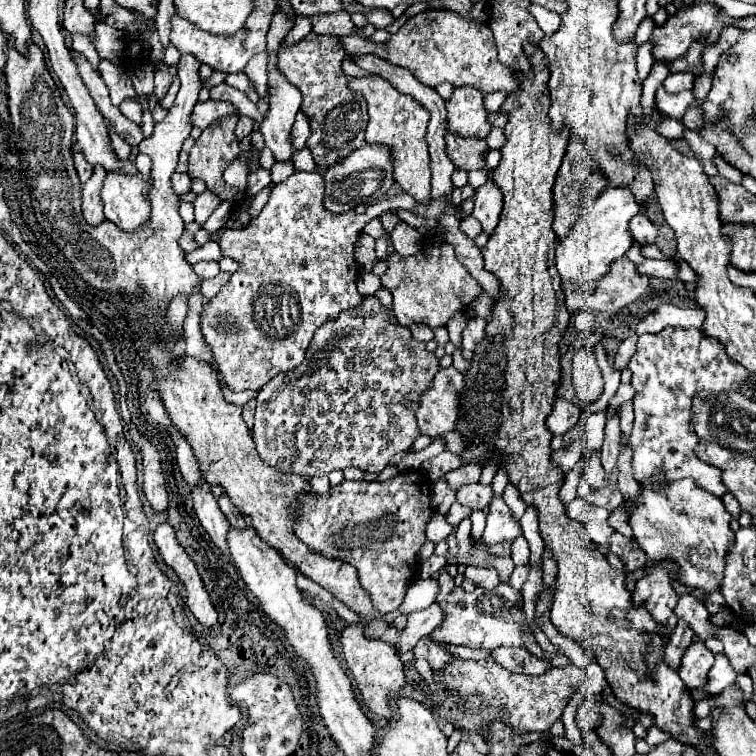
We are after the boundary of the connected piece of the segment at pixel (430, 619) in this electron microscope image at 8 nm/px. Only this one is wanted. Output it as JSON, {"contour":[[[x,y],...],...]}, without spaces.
{"contour":[[[433,603],[431,607],[423,611],[409,613],[409,621],[403,629],[403,637],[399,641],[399,651],[409,651],[415,647],[415,643],[429,635],[433,629],[437,629],[443,623],[443,609],[439,609],[439,603]]]}

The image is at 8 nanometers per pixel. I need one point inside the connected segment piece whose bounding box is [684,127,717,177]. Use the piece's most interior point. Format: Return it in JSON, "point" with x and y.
{"point":[706,152]}

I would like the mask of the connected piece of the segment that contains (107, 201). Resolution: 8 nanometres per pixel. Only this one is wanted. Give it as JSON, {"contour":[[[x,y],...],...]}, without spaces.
{"contour":[[[137,153],[137,169],[139,169],[139,173],[135,177],[109,173],[107,179],[105,179],[103,191],[101,191],[101,199],[103,199],[103,205],[105,205],[105,219],[113,221],[123,231],[141,229],[141,225],[145,225],[151,217],[151,203],[149,203],[149,199],[145,199],[141,195],[145,179],[151,173],[151,159],[145,153]]]}

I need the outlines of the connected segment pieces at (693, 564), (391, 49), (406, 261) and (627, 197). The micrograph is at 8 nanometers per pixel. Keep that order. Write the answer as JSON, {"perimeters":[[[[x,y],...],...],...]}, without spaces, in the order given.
{"perimeters":[[[[691,479],[673,481],[669,487],[665,487],[659,493],[651,491],[651,487],[647,483],[641,485],[641,503],[637,509],[631,509],[631,519],[629,519],[633,537],[639,541],[639,545],[649,555],[649,559],[661,561],[665,557],[673,557],[681,565],[679,581],[685,583],[687,587],[701,589],[705,593],[717,591],[723,581],[723,565],[727,563],[727,549],[731,549],[731,545],[735,541],[735,533],[729,523],[731,523],[731,515],[727,513],[723,501],[719,497],[695,487],[695,483]]],[[[423,11],[411,17],[395,35],[391,35],[387,43],[373,43],[355,35],[347,35],[339,39],[339,45],[343,45],[347,55],[375,53],[391,61],[393,65],[409,69],[421,83],[429,87],[447,81],[453,85],[477,87],[487,95],[491,91],[511,93],[511,89],[519,85],[519,81],[515,81],[515,71],[507,69],[497,59],[497,47],[491,29],[487,25],[475,25],[471,21],[465,21],[455,11]]],[[[433,235],[429,247],[421,247],[415,255],[389,255],[385,259],[385,265],[387,271],[381,275],[381,283],[393,295],[393,311],[401,325],[427,323],[433,329],[447,325],[447,321],[455,313],[467,309],[483,291],[481,285],[469,275],[469,271],[463,269],[463,265],[457,261],[451,245],[447,245],[447,241],[439,235]]],[[[607,187],[591,207],[581,211],[569,235],[557,241],[555,259],[557,259],[557,271],[561,273],[563,281],[569,279],[581,289],[593,291],[597,287],[597,281],[609,271],[609,265],[631,249],[633,237],[629,233],[629,221],[639,213],[645,213],[645,207],[639,205],[631,189]]]]}

